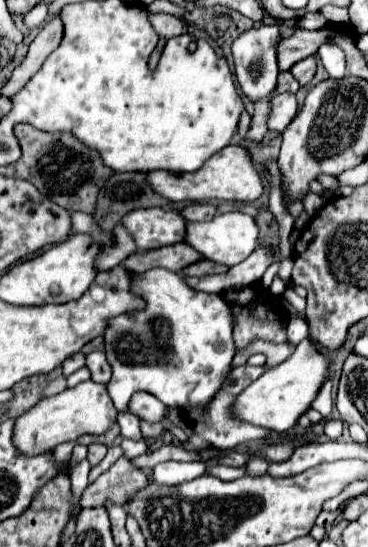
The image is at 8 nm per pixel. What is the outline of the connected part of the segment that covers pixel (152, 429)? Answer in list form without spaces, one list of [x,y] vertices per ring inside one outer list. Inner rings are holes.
[[[140,419],[140,429],[143,437],[156,437],[163,433],[163,425],[161,423],[150,424]]]

